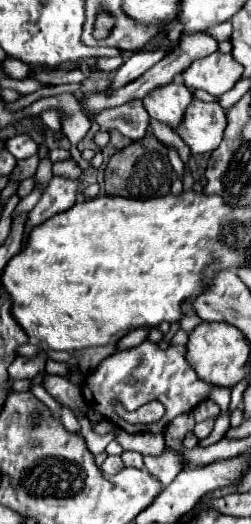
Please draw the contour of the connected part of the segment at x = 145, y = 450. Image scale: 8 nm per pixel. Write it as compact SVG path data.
M121 430L117 434L117 442L123 446L123 450L135 450L135 452L141 452L143 456L149 454L149 456L161 456L163 450L165 450L165 444L163 444L163 436L161 434L129 434L125 430Z

